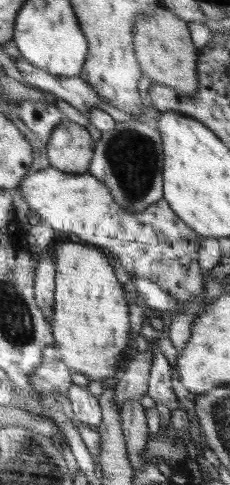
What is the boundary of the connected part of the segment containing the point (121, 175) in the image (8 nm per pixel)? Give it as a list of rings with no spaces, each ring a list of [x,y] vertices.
[[[146,117],[150,121],[126,120],[115,122],[115,126],[102,132],[96,142],[95,157],[91,161],[91,175],[108,187],[110,195],[122,209],[130,213],[140,213],[148,205],[163,199],[163,153],[160,149],[161,135],[157,128],[157,120]]]

